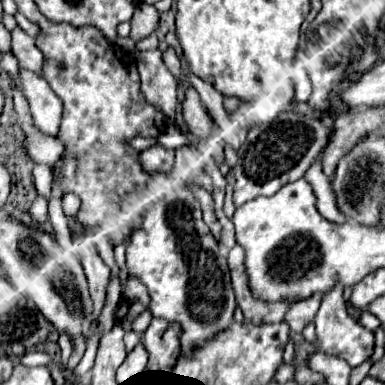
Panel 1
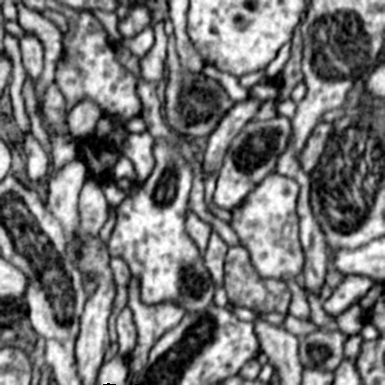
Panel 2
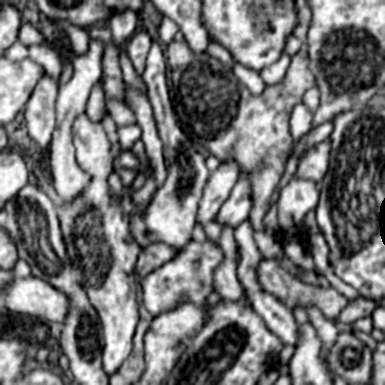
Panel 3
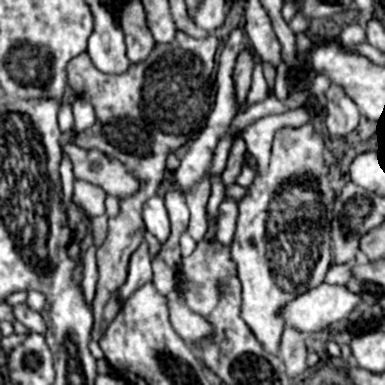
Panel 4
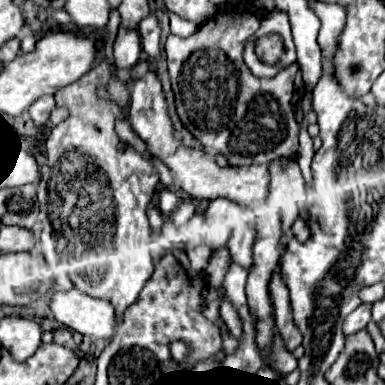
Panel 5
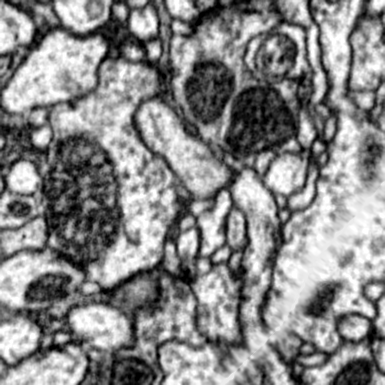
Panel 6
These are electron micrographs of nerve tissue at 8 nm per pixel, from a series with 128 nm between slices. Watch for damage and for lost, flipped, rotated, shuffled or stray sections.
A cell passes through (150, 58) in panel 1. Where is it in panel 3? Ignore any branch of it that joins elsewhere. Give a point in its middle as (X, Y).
(168, 29)

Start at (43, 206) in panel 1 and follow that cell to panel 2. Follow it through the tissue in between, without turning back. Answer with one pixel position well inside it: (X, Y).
(39, 164)

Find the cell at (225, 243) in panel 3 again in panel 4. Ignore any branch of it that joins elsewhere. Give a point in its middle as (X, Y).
(164, 277)

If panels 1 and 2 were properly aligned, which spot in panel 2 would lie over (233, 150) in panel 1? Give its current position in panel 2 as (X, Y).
(216, 142)

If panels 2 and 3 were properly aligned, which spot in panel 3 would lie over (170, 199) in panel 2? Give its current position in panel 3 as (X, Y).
(183, 208)

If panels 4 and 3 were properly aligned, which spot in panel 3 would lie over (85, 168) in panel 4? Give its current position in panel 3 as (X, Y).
(297, 168)

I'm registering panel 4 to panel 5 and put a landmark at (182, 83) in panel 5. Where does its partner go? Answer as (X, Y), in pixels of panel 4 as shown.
(201, 80)

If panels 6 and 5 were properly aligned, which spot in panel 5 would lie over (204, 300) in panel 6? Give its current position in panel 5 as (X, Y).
(209, 296)

